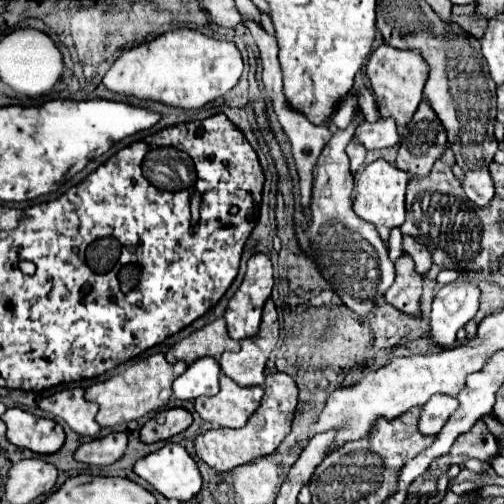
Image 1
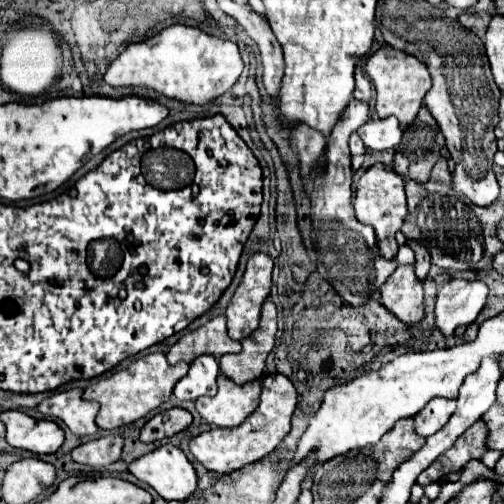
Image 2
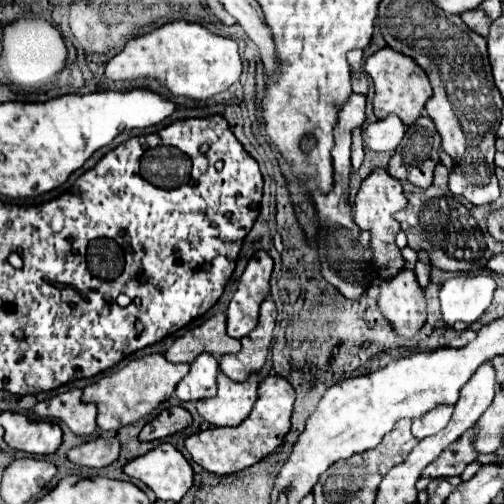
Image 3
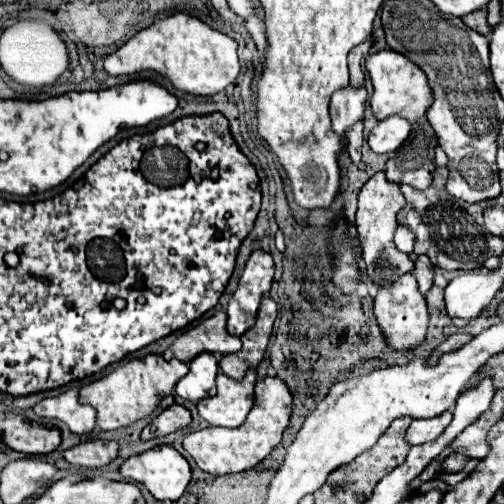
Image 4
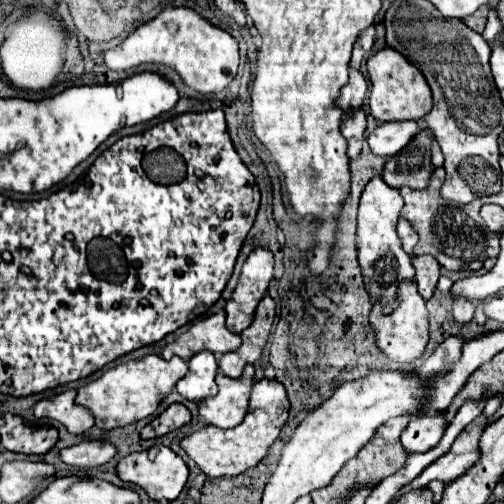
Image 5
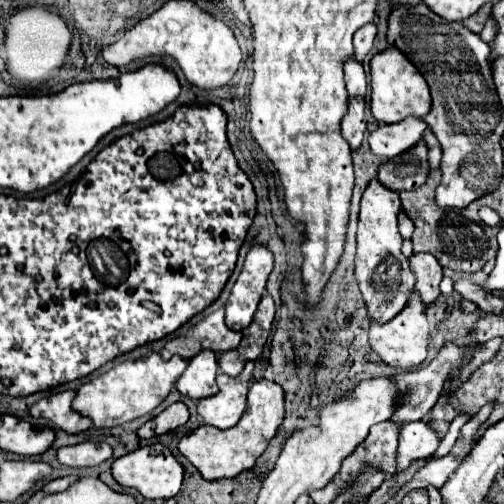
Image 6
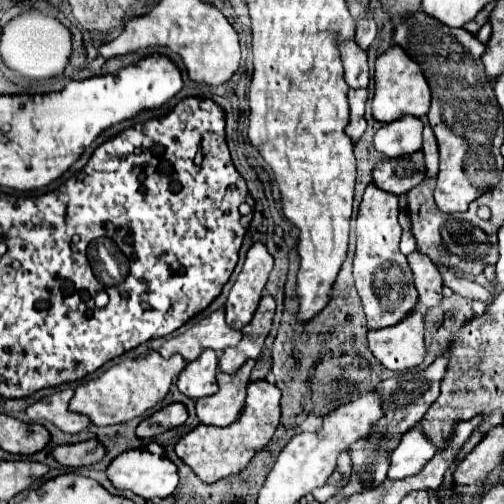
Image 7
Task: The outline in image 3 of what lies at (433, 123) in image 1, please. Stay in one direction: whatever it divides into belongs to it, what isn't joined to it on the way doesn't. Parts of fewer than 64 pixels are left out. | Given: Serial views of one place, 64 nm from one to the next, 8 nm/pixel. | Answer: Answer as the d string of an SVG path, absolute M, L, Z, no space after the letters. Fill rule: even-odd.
M422 114L416 120L414 128L420 128L420 130L406 132L400 146L394 150L394 156L388 164L388 172L390 176L402 182L408 180L414 186L428 188L432 184L434 166L440 162L438 150L442 140L436 126L426 114ZM432 156L436 156L436 160Z

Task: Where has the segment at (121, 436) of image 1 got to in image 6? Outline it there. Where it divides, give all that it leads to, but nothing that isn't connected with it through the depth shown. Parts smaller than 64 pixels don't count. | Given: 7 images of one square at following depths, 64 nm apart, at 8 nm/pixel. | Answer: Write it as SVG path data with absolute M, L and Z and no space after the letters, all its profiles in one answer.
M82 442L74 446L64 446L58 450L58 460L64 466L84 468L84 466L98 466L104 460L112 458L112 448L106 442Z

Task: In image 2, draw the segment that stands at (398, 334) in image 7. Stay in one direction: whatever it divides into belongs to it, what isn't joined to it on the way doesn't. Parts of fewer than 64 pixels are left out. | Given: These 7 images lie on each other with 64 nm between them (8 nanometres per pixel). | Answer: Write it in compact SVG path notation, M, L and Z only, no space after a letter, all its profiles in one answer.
M402 264L394 270L388 282L380 288L380 302L394 312L402 322L416 324L424 316L422 282L414 274L412 264Z

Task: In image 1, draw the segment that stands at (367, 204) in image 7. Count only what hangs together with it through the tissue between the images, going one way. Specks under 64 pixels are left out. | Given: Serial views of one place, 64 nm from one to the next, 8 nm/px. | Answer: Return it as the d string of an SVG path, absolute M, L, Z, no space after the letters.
M376 160L362 168L358 182L356 182L356 198L354 198L354 212L364 218L366 222L372 222L380 234L380 238L386 242L388 232L394 226L402 226L404 222L404 194L408 186L410 176L396 166L392 166L386 160Z

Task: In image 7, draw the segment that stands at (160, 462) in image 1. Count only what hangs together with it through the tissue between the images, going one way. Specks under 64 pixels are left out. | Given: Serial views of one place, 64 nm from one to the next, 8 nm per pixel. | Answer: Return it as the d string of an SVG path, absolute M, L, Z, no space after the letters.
M148 442L142 448L128 450L120 454L118 458L112 460L112 464L106 470L110 482L118 490L130 490L142 498L168 498L174 494L180 478L178 478L178 468L172 460L168 460L166 450L158 442Z

